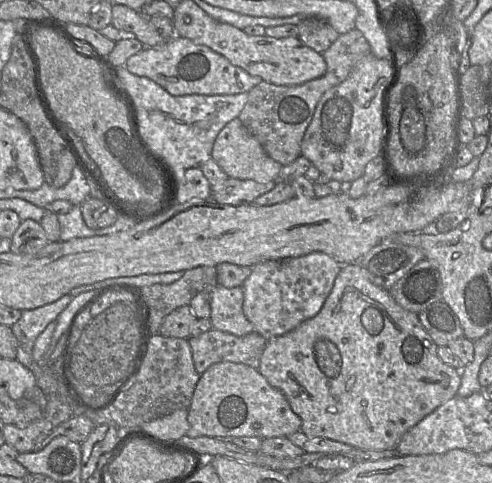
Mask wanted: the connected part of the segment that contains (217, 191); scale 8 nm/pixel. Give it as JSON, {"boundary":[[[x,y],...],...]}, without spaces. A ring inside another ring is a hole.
{"boundary":[[[227,177],[220,188],[211,188],[210,199],[216,203],[232,206],[251,204],[257,197],[272,190],[275,184],[276,181],[256,182]]]}

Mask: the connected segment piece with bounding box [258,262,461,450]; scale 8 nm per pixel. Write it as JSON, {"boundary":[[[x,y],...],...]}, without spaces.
{"boundary":[[[353,262],[341,266],[330,294],[314,317],[303,321],[295,329],[283,335],[267,340],[258,371],[271,386],[285,395],[291,409],[301,419],[300,431],[307,436],[327,438],[362,450],[388,450],[395,449],[409,429],[457,394],[461,384],[461,371],[444,363],[437,355],[437,348],[438,346],[422,326],[417,314],[397,304],[388,290],[373,284],[358,262]]]}

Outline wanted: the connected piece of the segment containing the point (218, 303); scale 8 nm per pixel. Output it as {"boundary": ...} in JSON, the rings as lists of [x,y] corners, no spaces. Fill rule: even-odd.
{"boundary":[[[215,286],[209,293],[211,315],[209,320],[213,329],[236,336],[243,336],[254,331],[253,325],[243,312],[243,288]]]}

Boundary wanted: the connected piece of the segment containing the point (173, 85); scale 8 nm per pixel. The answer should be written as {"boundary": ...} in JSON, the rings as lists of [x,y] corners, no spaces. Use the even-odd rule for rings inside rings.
{"boundary":[[[176,35],[161,46],[144,47],[121,67],[134,75],[156,82],[172,96],[248,93],[263,81],[260,77],[252,76],[245,70],[234,66],[227,58],[210,48]]]}

